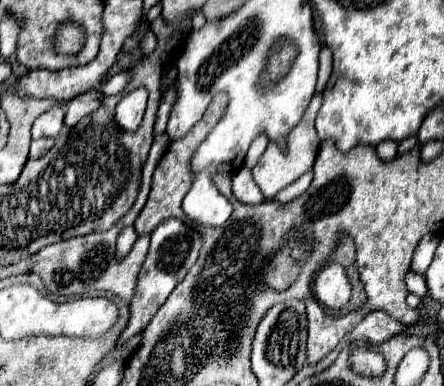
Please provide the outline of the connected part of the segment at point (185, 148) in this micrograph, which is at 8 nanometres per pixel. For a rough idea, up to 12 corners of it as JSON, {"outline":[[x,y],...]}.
{"outline":[[217,94],[197,128],[171,142],[155,168],[139,222],[187,220],[191,158],[217,124]]}

